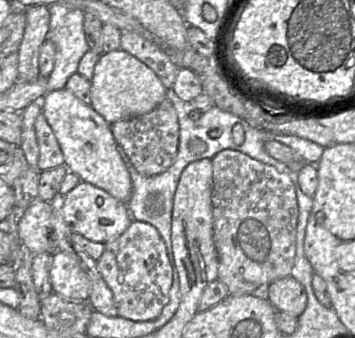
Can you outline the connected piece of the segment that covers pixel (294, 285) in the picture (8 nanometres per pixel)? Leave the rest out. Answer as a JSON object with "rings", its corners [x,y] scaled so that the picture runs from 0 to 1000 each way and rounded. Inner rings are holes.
{"rings":[[[820,814],[758,840],[758,891],[777,917],[842,938],[865,905],[854,843]]]}

